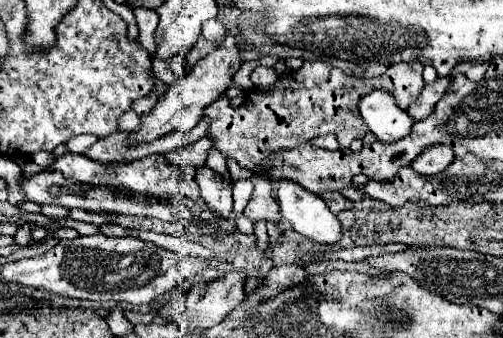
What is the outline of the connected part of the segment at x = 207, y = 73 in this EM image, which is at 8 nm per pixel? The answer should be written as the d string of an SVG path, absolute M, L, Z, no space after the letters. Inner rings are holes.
M229 33L225 37L225 41L215 51L211 51L207 57L199 59L195 63L195 67L185 77L181 77L175 85L171 85L167 89L167 93L155 103L155 107L149 115L141 117L143 125L141 125L141 129L137 129L133 133L131 141L133 143L135 141L147 143L147 141L153 141L153 139L157 139L161 135L167 135L171 131L191 131L201 121L205 107L211 105L215 99L219 99L225 93L225 89L231 85L233 75L241 67L243 53L245 53L245 49L239 47L239 41L235 39L235 33Z

